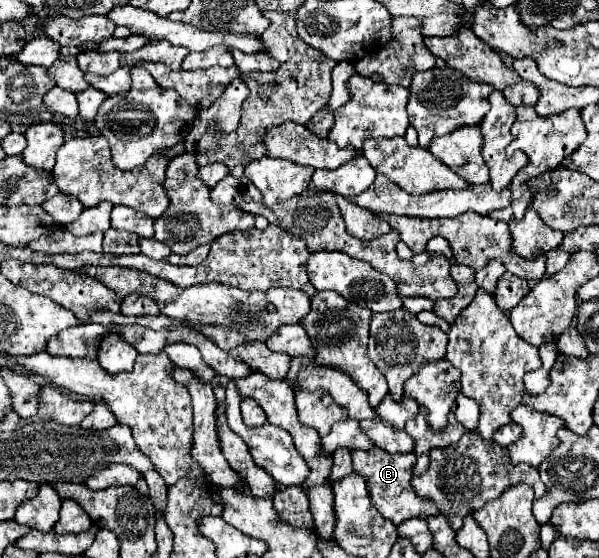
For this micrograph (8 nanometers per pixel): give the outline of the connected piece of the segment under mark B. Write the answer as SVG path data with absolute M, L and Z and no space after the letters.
M373 447L369 451L361 451L361 449L353 451L355 471L361 473L361 475L365 475L373 505L393 525L401 525L403 521L407 521L411 517L427 517L427 515L433 517L433 515L441 513L437 509L435 501L417 497L413 485L411 485L411 477L413 475L409 473L409 469L413 469L413 461L417 461L413 457L413 453L401 453L401 455L399 453L387 453L385 449L379 449L379 447Z

